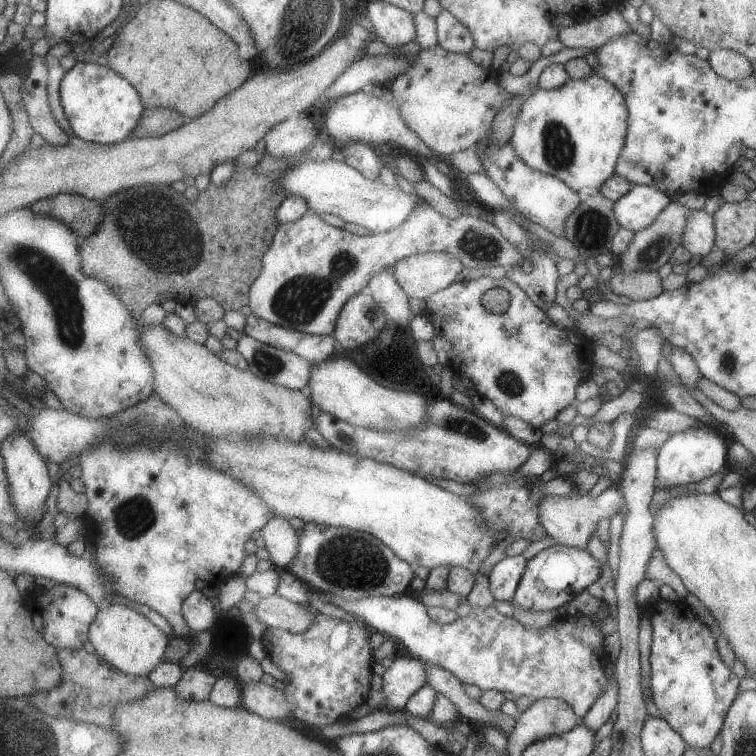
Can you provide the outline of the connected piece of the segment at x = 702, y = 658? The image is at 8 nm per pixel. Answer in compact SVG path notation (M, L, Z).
M658 598L656 601L656 612L650 619L653 628L649 658L652 700L656 708L660 710L660 717L680 733L688 747L708 748L724 726L724 719L732 706L732 701L738 696L741 678L738 678L732 669L722 662L722 657L718 652L718 638L714 636L708 624L698 620L694 610L690 609L685 601L682 599L670 601L663 598Z

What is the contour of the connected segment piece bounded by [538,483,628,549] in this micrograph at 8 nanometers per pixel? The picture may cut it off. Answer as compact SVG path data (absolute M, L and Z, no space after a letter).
M616 483L614 487L608 487L596 498L590 495L582 496L574 494L570 496L544 494L540 506L538 506L538 520L544 526L544 530L558 545L570 546L572 548L588 548L590 536L594 534L596 523L601 519L611 520L613 516L620 514L626 518L626 500L624 494L618 489Z

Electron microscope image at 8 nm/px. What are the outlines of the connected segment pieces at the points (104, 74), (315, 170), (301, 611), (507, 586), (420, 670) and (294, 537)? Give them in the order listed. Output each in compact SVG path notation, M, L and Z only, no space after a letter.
M77 62L60 81L61 105L77 137L96 144L118 144L130 140L148 109L135 84L109 65Z
M334 159L310 160L284 174L280 180L286 198L302 196L308 200L308 206L318 214L335 214L346 223L353 222L370 230L372 235L388 232L404 223L411 216L416 204L422 204L423 198L416 193L408 194L399 186L386 186L381 180L370 180L359 169Z
M278 593L264 597L256 607L259 620L274 629L288 629L293 634L308 632L320 611L310 605L294 602Z
M523 555L505 557L489 574L489 584L495 600L511 602L516 594L527 560Z
M395 656L392 665L382 674L386 709L404 712L412 694L428 685L426 670L420 659Z
M276 517L261 532L272 562L280 569L289 569L300 556L302 534L290 524L290 519Z

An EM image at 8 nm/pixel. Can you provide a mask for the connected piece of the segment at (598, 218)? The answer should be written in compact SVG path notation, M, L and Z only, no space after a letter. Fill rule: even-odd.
M595 194L568 216L564 237L578 248L583 260L591 262L600 254L611 253L612 240L620 227L614 216L614 202Z

